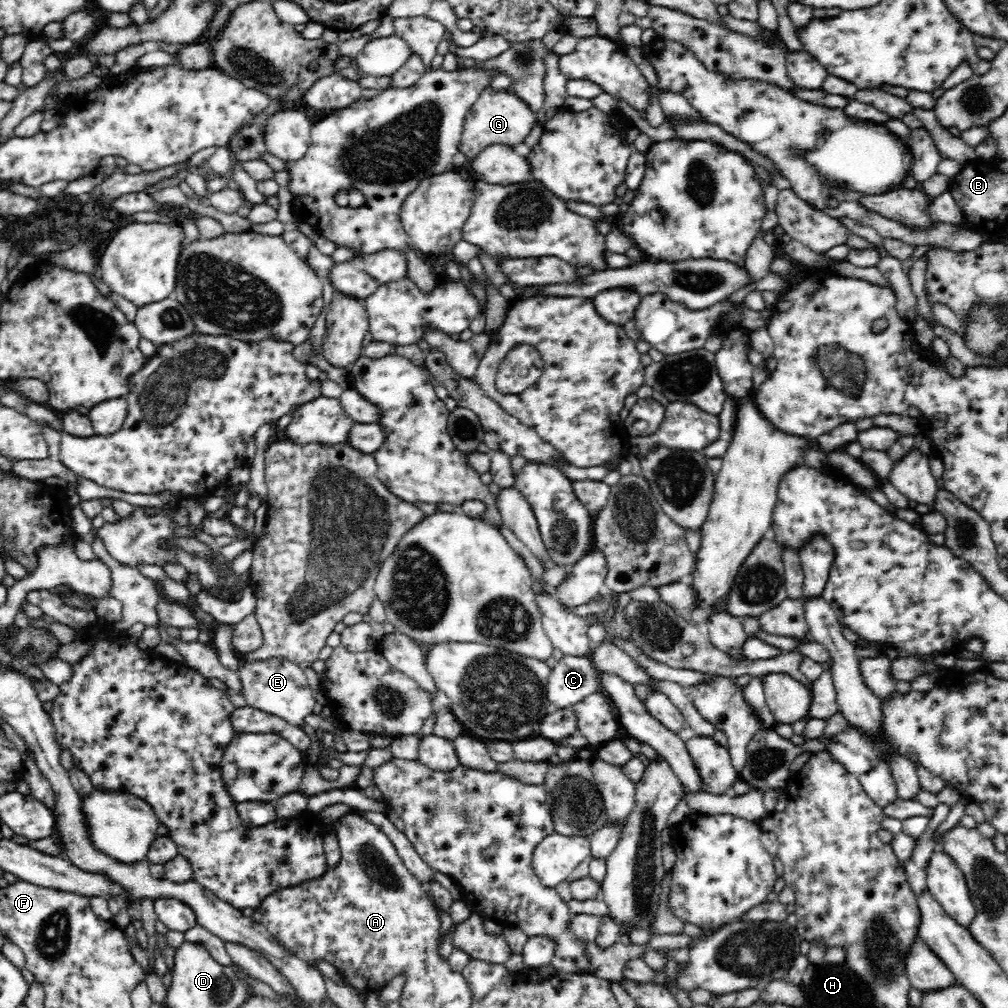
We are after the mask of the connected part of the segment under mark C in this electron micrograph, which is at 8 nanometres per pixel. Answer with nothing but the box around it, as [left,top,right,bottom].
[546,655,602,709]

